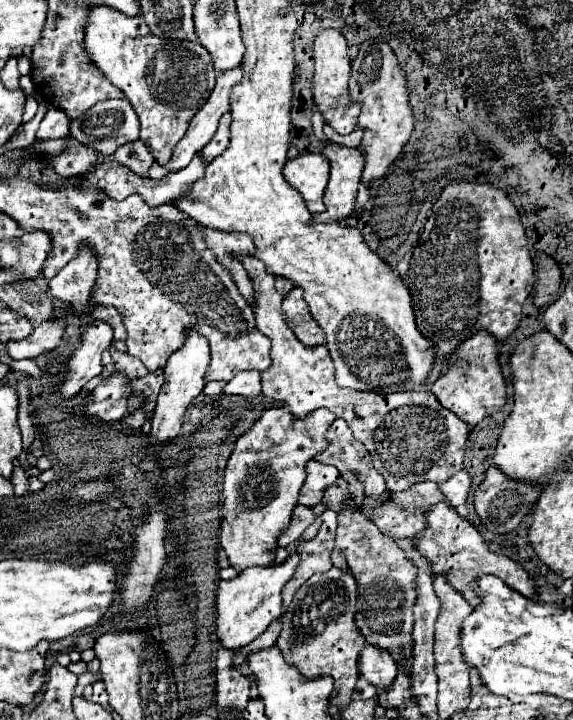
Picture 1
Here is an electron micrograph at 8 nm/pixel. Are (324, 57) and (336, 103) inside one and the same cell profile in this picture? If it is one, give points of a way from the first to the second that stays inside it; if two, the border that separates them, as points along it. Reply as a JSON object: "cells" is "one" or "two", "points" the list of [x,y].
{"cells":"one","points":[[323,99]]}

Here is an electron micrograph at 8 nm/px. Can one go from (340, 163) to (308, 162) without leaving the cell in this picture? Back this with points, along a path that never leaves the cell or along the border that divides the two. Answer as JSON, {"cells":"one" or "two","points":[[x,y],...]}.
{"cells":"two","points":[[313,214],[323,212],[326,209],[323,197],[329,182],[330,163],[329,159],[322,152]]}

